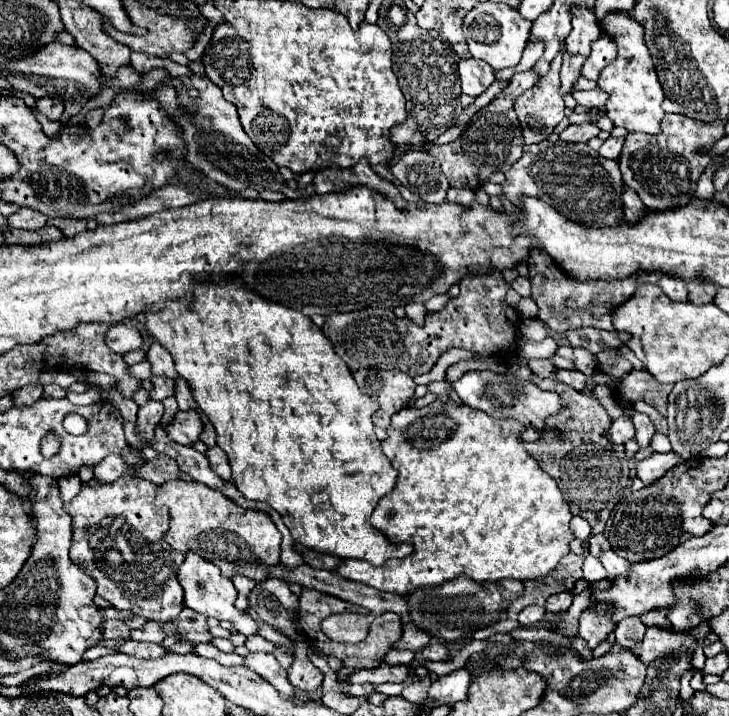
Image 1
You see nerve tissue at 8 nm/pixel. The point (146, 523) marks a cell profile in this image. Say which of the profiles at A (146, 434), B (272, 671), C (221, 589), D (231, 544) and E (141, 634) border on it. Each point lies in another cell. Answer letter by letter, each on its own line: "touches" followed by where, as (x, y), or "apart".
A: apart
B: apart
C: touches (179, 581)
D: touches (168, 524)
E: touches (155, 620)

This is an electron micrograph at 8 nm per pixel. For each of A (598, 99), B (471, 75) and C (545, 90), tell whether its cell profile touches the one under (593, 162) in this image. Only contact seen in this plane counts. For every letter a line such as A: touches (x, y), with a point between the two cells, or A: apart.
A: apart
B: apart
C: touches (536, 143)

